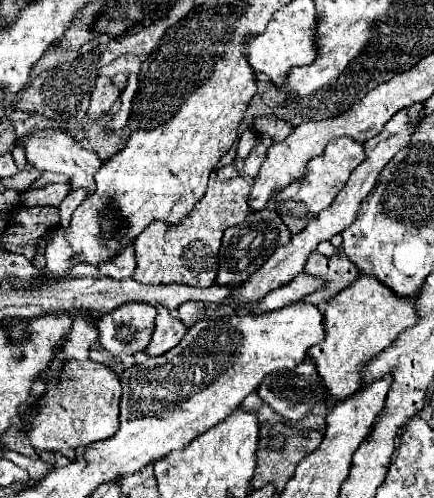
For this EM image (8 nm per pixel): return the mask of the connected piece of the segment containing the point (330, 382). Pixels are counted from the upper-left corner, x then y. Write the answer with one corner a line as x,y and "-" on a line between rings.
360,275
350,287
334,295
324,309
326,337
308,351
316,361
318,373
324,379
328,393
336,399
356,393
362,387
364,365
390,347
390,343
416,321
418,313
414,311
414,299
402,299
394,295
390,287
378,283
378,279
370,275

